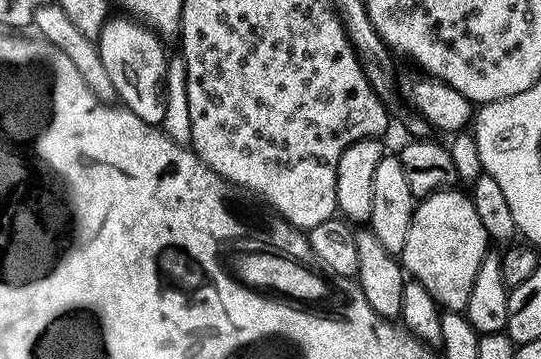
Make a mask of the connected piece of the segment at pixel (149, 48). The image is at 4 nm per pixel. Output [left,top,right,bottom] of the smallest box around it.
[96,16,168,127]

